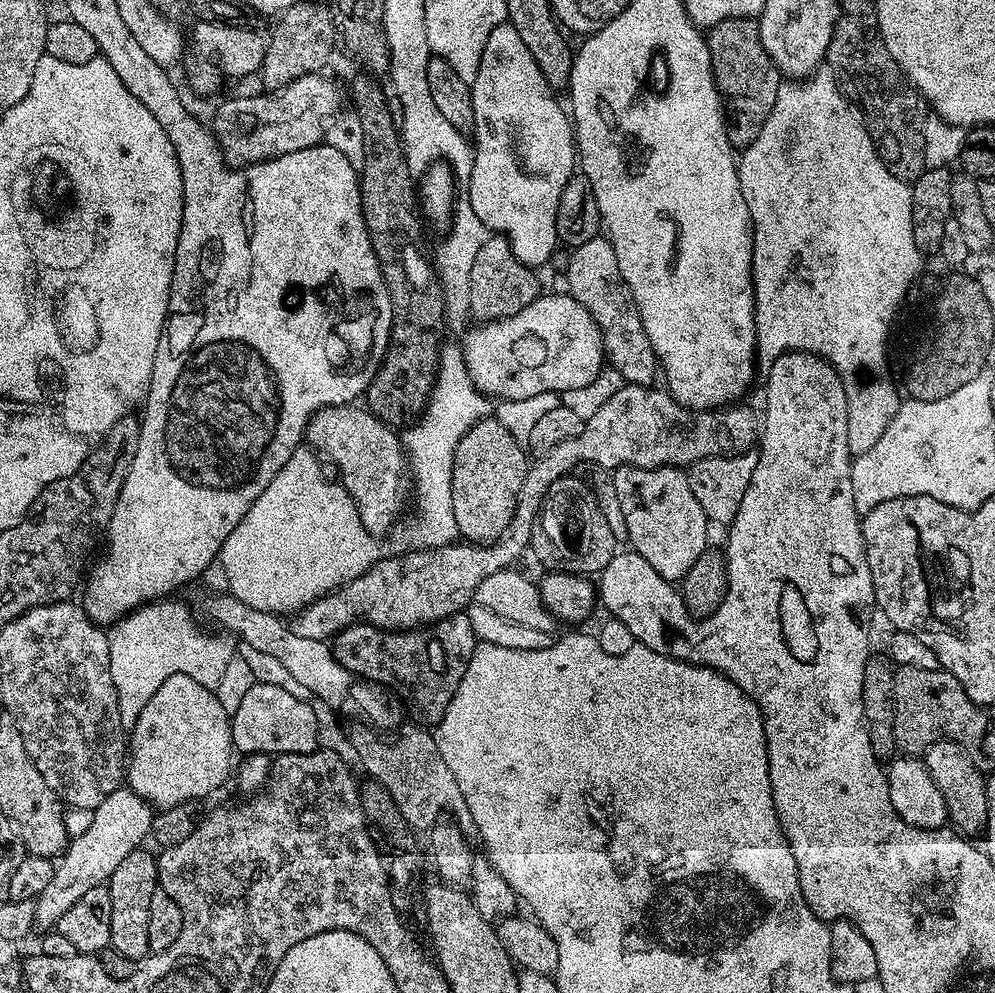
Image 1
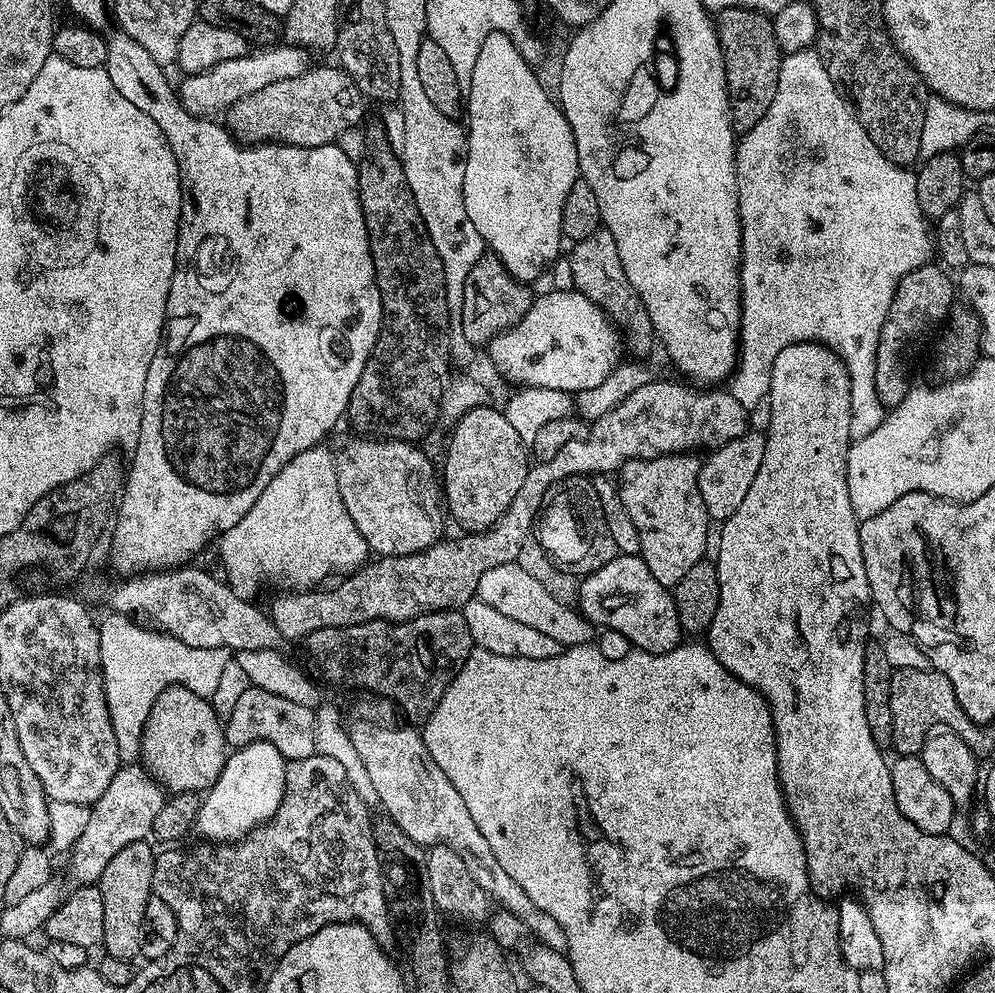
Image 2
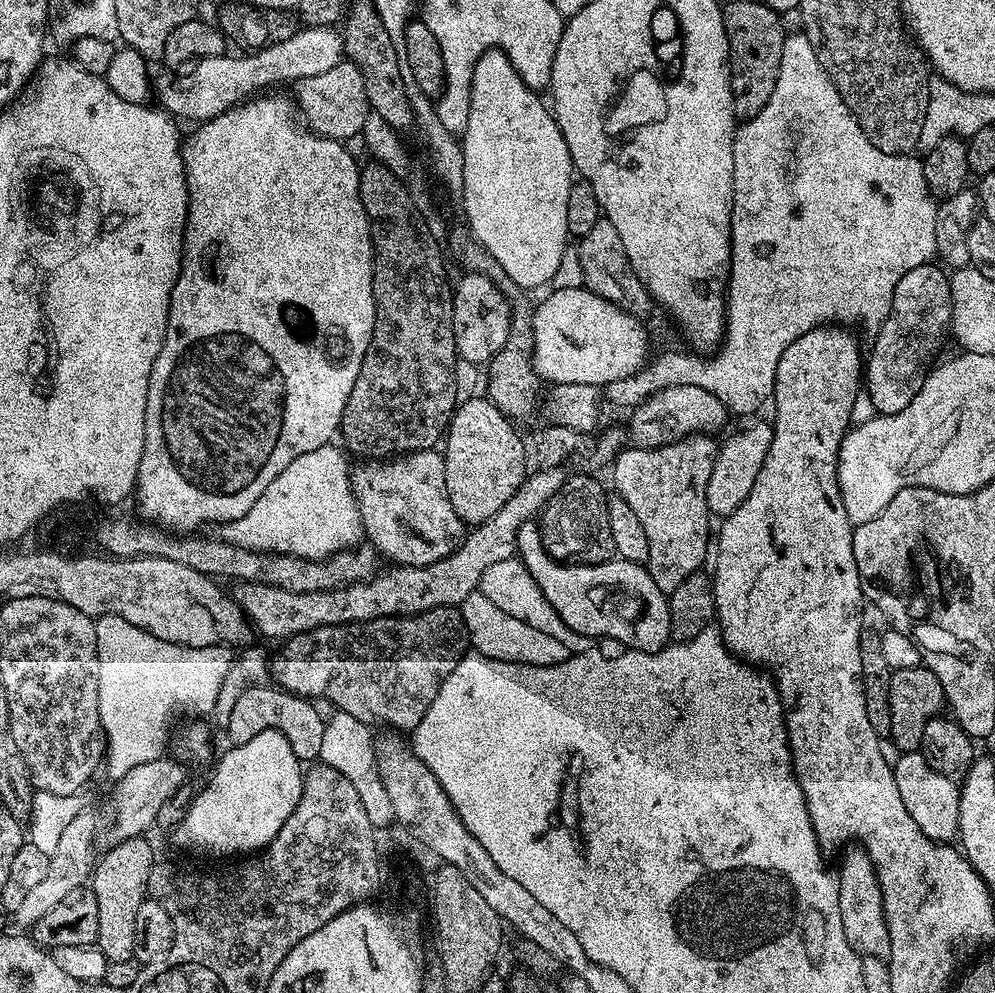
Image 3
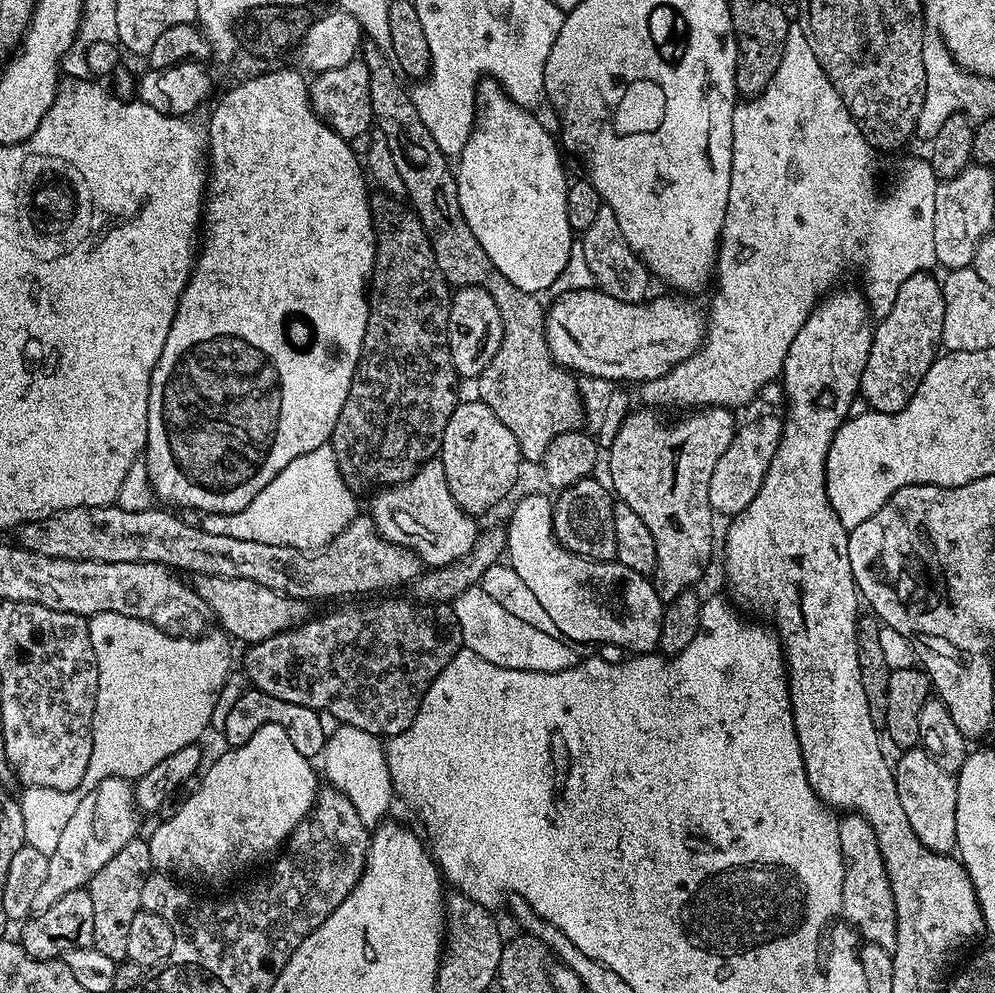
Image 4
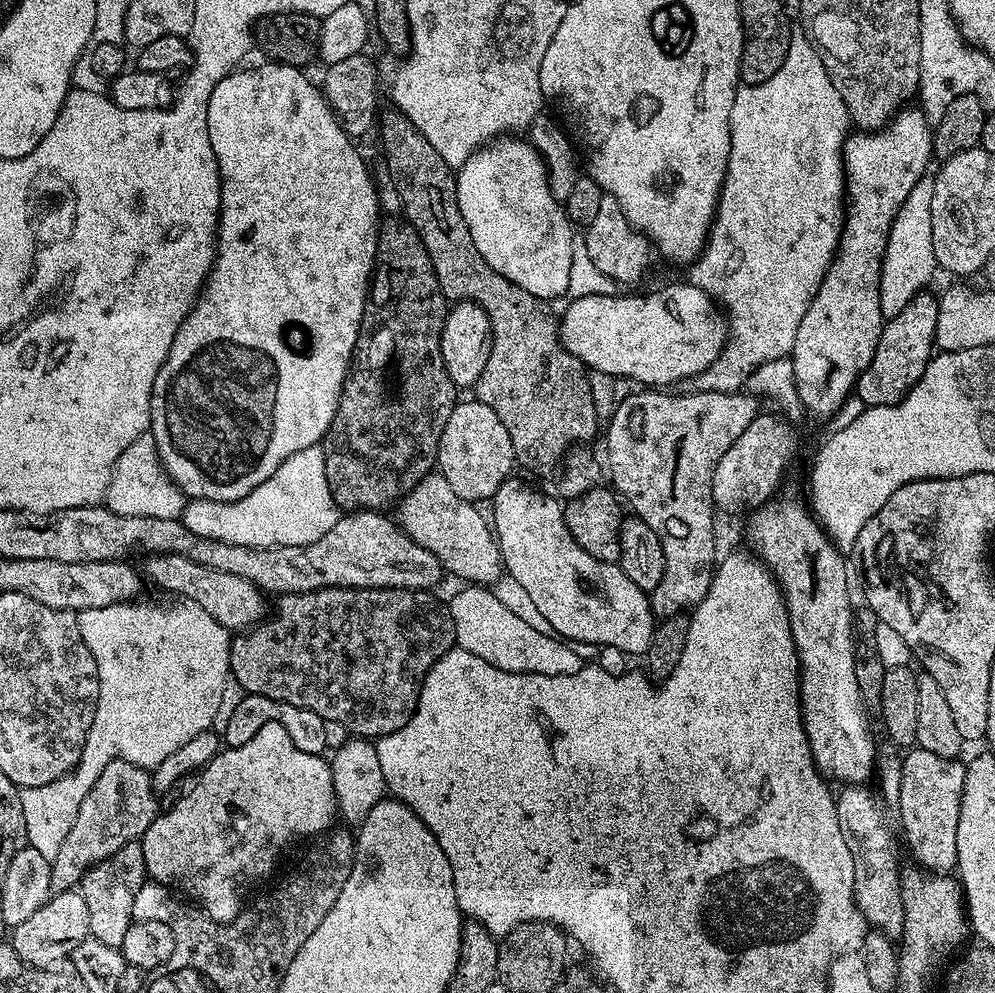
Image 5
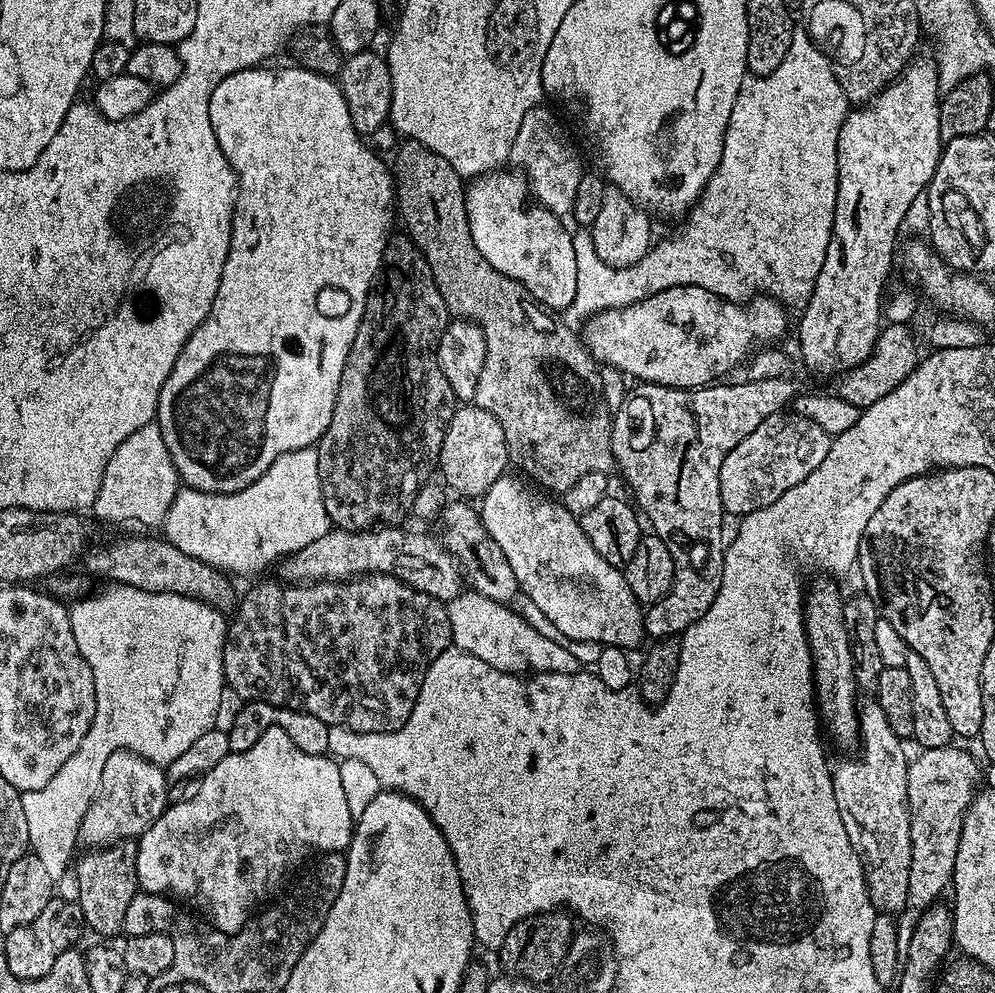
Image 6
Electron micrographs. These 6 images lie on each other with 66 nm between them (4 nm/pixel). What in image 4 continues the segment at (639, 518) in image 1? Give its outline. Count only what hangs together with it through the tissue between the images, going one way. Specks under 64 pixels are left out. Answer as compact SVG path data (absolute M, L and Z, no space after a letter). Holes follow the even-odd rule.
M704 406L699 410L692 410L689 416L684 416L681 420L676 420L673 424L667 424L661 414L656 410L642 410L644 412L632 412L620 424L620 429L616 432L616 437L612 440L612 445L608 448L608 476L612 479L610 483L611 491L614 493L615 499L621 504L630 506L630 510L634 510L634 514L638 514L638 518L642 518L642 522L646 522L646 527L650 529L650 534L654 534L654 550L656 551L656 570L652 573L650 579L652 585L656 587L658 598L665 602L671 602L678 598L678 594L689 591L704 576L704 571L708 568L708 563L712 560L712 519L714 513L710 506L710 474L714 474L714 466L718 466L718 458L722 458L722 454L726 454L726 446L730 446L732 434L734 431L734 423L732 424L732 416L734 416L731 408L718 408L715 406Z

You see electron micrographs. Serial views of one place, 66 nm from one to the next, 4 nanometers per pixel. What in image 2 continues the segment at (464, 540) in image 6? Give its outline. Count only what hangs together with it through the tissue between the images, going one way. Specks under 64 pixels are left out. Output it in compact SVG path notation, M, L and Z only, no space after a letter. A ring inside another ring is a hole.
M356 438L360 440L348 440L340 449L334 452L334 475L338 478L338 494L342 494L343 504L346 506L346 514L354 518L356 532L366 538L369 553L377 557L382 556L409 556L415 552L421 552L437 544L445 535L444 520L446 521L446 504L442 499L442 484L438 479L438 468L432 465L432 460L415 443L406 440L381 440L379 438Z

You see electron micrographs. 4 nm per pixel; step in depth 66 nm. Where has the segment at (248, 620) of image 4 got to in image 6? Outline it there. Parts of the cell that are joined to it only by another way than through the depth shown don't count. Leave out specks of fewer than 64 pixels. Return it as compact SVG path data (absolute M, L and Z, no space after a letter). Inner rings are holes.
M124 536L121 540L100 544L97 548L89 547L82 557L82 564L94 575L105 576L108 582L116 586L158 594L178 594L191 600L200 600L214 610L228 610L233 607L232 584L228 581L231 579L225 573L190 554L182 554L178 546L157 536Z

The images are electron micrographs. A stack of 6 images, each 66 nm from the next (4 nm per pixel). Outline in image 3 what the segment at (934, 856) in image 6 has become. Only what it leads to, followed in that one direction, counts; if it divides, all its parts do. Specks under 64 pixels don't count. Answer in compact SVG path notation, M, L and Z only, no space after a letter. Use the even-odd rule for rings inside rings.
M905 752L897 755L892 764L894 782L898 782L898 794L902 797L902 806L906 806L910 818L926 834L926 838L941 842L952 842L958 836L958 802L960 789L957 781L946 774L938 774L934 766L924 757L923 752Z

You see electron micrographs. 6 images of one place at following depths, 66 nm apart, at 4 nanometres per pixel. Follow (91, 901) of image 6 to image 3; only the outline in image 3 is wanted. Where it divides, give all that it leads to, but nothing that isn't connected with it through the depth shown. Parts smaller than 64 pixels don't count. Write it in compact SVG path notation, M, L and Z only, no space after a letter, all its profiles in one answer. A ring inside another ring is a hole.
M147 835L116 840L108 853L95 861L90 877L94 898L98 898L98 938L95 947L108 962L126 962L134 957L134 921L138 909L149 895L150 870L158 863L152 853L152 844Z

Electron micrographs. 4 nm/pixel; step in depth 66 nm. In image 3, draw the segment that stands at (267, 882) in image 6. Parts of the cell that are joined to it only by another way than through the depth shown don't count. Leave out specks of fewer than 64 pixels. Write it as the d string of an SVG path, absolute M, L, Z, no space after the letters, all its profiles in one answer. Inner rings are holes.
M262 730L250 742L227 750L220 761L215 761L212 777L193 798L176 828L177 846L200 856L244 858L259 853L282 830L302 794L302 762L280 732Z

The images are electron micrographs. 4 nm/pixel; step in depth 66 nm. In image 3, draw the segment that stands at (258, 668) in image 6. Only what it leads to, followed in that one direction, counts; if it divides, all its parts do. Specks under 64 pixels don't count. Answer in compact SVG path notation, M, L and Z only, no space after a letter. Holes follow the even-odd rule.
M455 607L435 608L434 610L417 612L414 616L383 616L382 618L374 618L373 620L358 622L357 624L322 626L321 628L315 628L309 632L292 636L288 640L283 641L277 648L280 649L277 650L276 657L272 656L270 660L270 676L285 692L294 692L297 696L311 698L313 701L325 699L326 702L333 704L337 712L351 714L354 718L358 718L358 722L369 726L385 724L388 728L397 728L397 733L403 734L402 732L404 732L404 734L408 734L418 726L418 722L422 722L426 710L430 710L430 702L434 702L434 694L438 694L442 682L454 670L454 666L458 666L458 662L469 651L470 645L468 635L466 634L466 626L460 617L460 609Z

